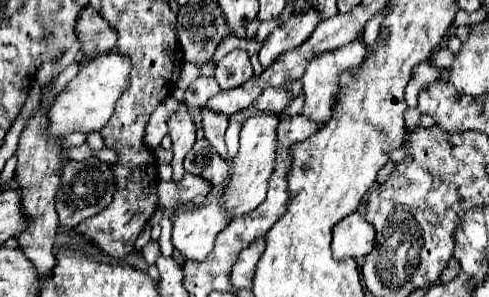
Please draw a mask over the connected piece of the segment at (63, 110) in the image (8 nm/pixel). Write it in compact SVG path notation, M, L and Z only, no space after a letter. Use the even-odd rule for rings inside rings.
M111 53L105 57L97 57L91 63L83 65L81 71L69 81L61 95L57 95L55 103L49 109L49 133L53 137L65 137L69 133L91 133L101 131L113 115L113 107L119 95L127 89L127 75L131 71L131 63L127 63L125 55Z

